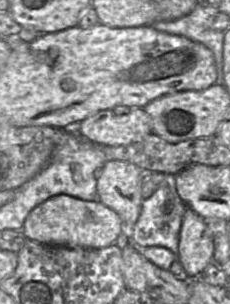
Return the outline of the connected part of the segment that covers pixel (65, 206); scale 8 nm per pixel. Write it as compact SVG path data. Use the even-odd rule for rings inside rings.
M60 194L35 207L27 216L22 231L27 239L46 245L99 249L116 244L125 228L119 215L100 201L85 201Z

